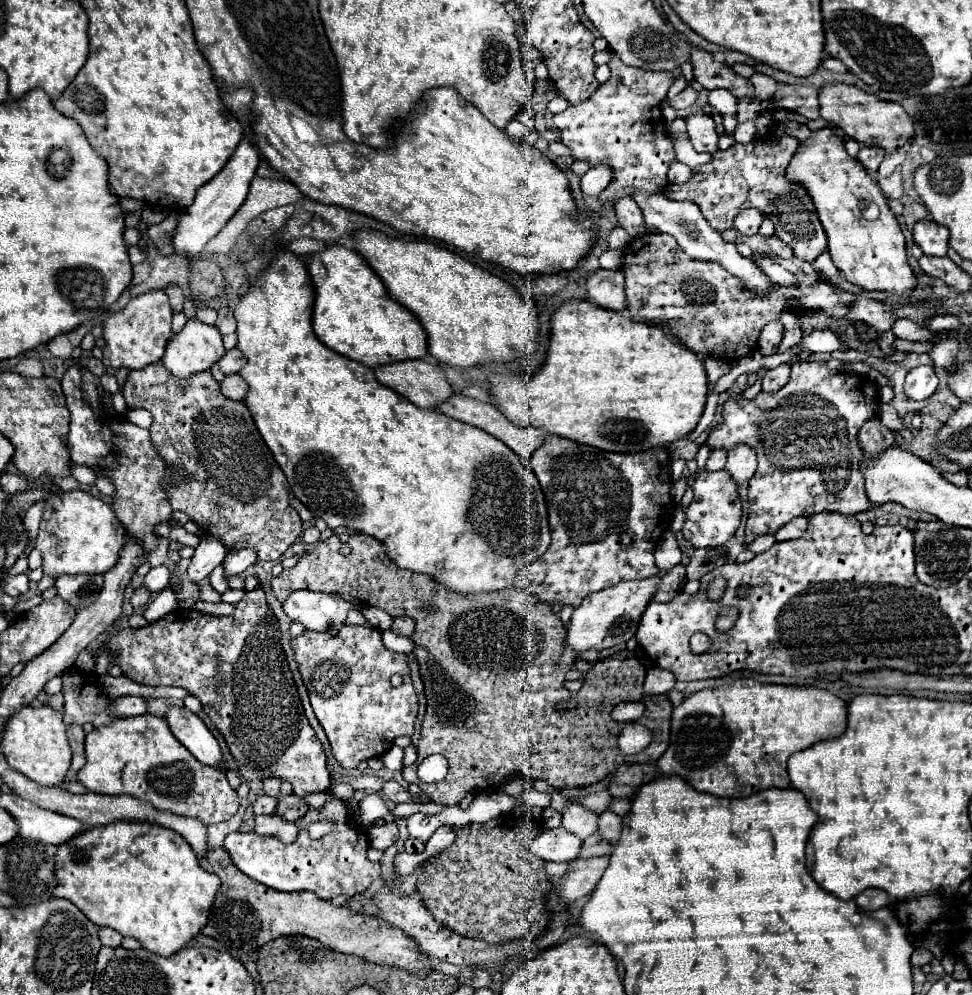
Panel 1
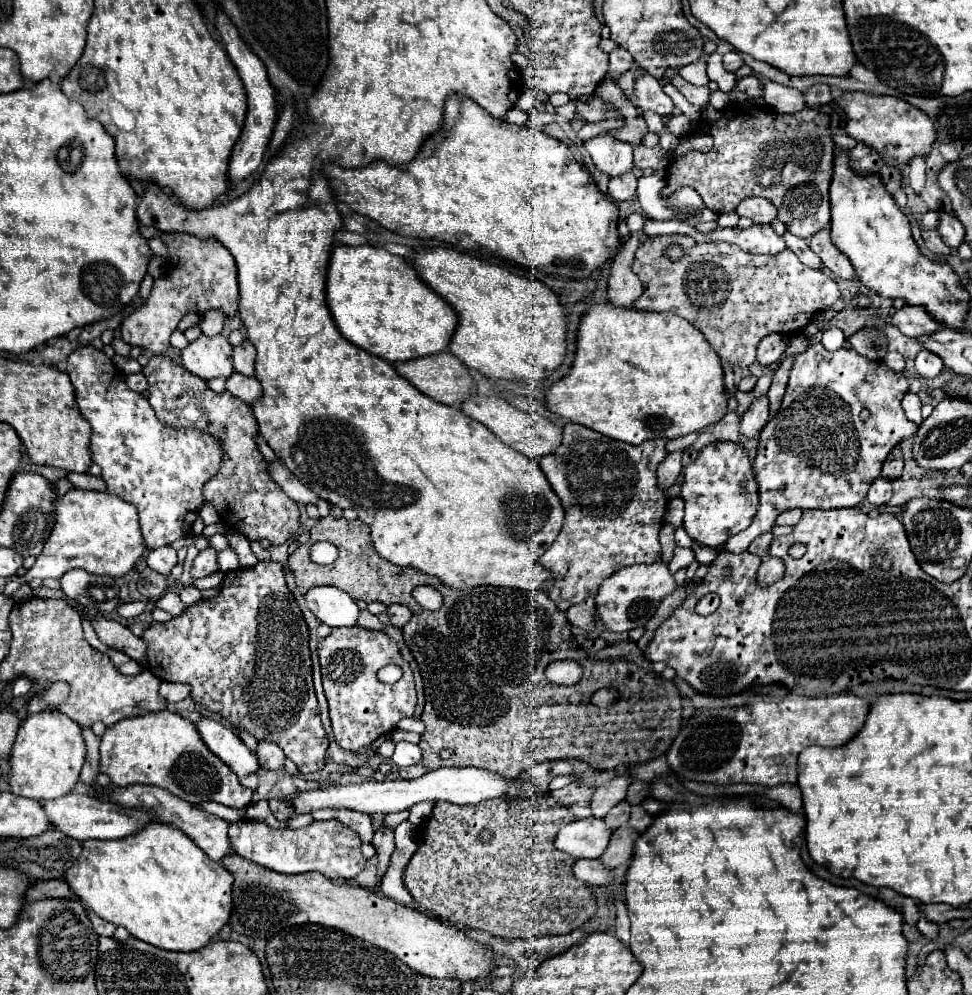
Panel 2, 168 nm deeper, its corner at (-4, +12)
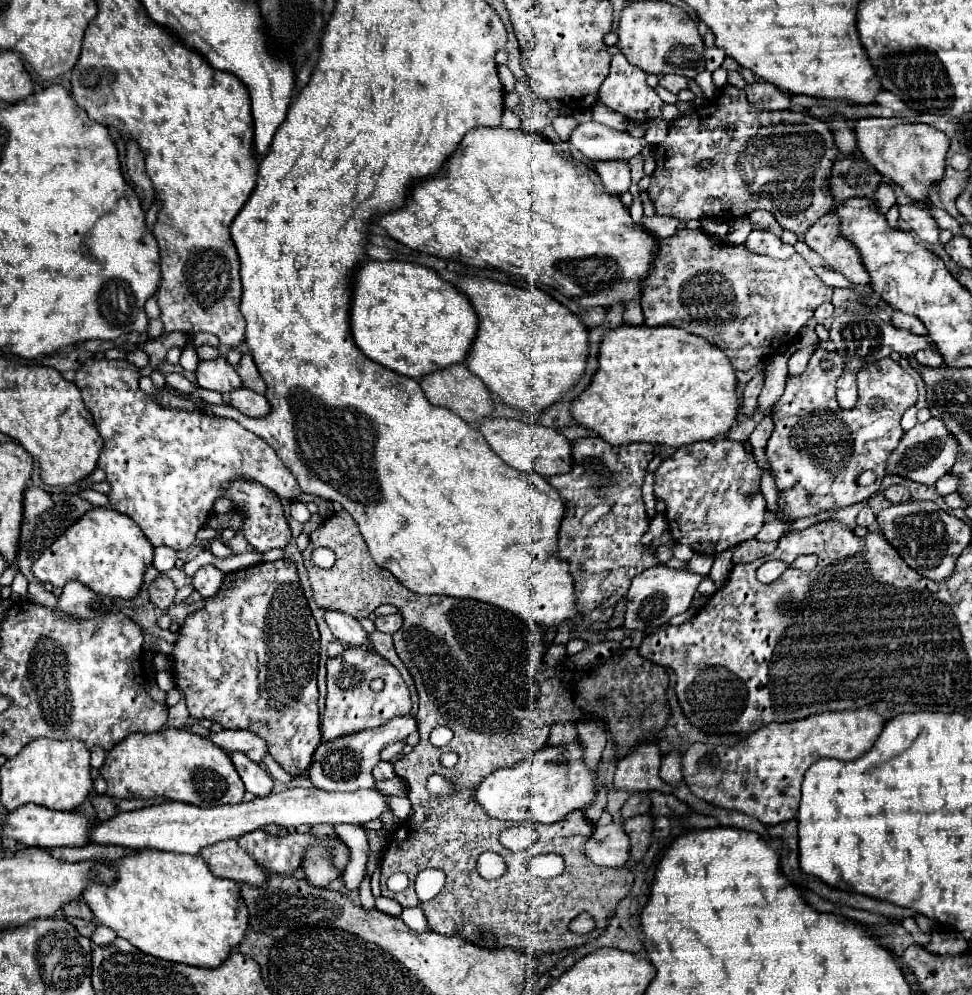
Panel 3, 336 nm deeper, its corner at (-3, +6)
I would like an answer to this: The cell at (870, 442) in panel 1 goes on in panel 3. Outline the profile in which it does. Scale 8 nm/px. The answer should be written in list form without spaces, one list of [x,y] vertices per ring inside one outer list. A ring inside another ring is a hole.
[[[890,486],[884,496],[886,496],[886,500],[890,500],[892,504],[902,504],[902,502],[910,500],[910,492],[906,490],[906,486]]]

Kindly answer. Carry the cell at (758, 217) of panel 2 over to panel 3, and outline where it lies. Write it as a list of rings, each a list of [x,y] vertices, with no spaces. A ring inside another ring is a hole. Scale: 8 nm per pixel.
[[[754,210],[752,214],[748,214],[748,220],[752,222],[754,230],[768,230],[768,232],[772,232],[776,236],[782,234],[782,226],[778,226],[776,218],[766,210]]]

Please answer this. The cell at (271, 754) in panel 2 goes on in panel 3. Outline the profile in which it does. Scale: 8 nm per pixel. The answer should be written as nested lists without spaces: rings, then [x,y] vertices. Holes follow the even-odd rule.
[[[220,730],[220,732],[210,732],[208,738],[222,750],[226,752],[242,752],[248,758],[252,758],[254,762],[262,762],[266,750],[266,742],[262,738],[258,738],[256,734],[252,734],[250,730]]]

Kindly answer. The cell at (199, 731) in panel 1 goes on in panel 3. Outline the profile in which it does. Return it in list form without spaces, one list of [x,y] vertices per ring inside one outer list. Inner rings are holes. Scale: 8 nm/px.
[[[230,754],[230,758],[232,758],[248,792],[252,792],[258,798],[272,794],[274,780],[266,774],[266,770],[262,770],[254,760],[246,758],[246,754]]]

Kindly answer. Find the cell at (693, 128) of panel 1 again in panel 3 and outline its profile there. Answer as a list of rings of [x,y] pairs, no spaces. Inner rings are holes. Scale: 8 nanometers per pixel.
[[[664,74],[664,76],[660,76],[660,86],[664,86],[666,90],[670,90],[672,94],[678,94],[680,90],[688,88],[686,82],[688,80],[682,78],[682,76],[678,76],[678,74]]]

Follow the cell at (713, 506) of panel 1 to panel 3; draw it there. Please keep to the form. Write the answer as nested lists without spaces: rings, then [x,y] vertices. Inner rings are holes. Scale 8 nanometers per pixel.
[[[718,438],[718,440],[688,444],[674,450],[674,454],[668,456],[654,472],[654,498],[666,504],[664,516],[674,542],[686,544],[698,554],[712,556],[732,546],[738,546],[744,540],[754,538],[758,530],[764,526],[766,500],[760,492],[760,478],[762,478],[762,470],[740,442],[734,442],[730,438]]]

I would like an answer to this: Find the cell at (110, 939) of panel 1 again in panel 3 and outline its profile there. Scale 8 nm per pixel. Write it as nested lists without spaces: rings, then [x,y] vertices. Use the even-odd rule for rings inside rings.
[[[74,918],[74,920],[72,920],[72,926],[74,926],[82,936],[86,936],[86,938],[88,938],[88,936],[92,936],[92,932],[96,930],[96,926],[98,926],[98,924],[96,924],[96,922],[86,922],[86,920]]]

